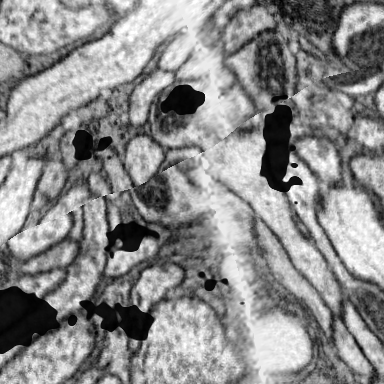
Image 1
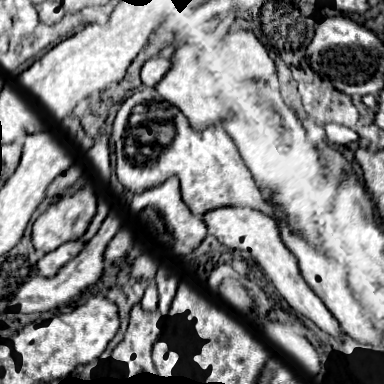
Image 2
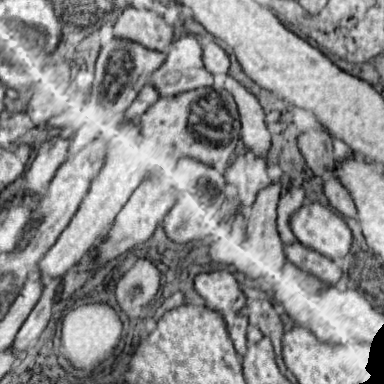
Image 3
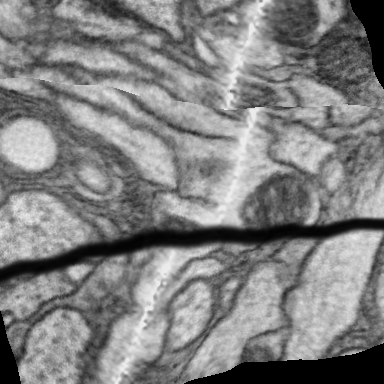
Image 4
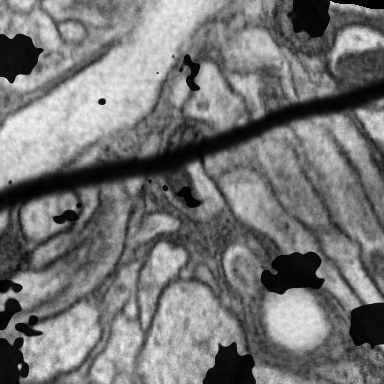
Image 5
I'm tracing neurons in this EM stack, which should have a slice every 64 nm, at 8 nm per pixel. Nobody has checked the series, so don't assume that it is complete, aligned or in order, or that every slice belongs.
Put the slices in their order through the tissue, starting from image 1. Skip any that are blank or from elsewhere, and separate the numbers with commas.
1, 3, 5, 2, 4

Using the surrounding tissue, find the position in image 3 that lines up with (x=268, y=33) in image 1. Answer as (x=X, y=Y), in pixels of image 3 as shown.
(x=125, y=32)

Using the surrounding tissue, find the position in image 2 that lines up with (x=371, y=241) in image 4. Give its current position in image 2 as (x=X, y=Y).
(x=56, y=60)

